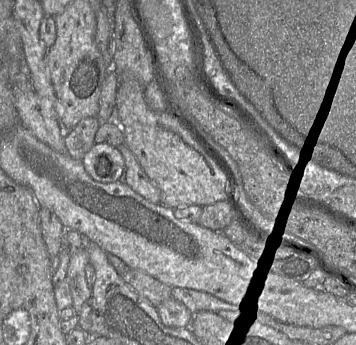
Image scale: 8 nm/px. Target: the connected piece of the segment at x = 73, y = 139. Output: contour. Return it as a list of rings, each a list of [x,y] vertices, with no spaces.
[[[87,117],[71,130],[65,131],[65,152],[72,158],[82,161],[84,155],[95,144],[94,138],[99,126],[96,117]]]

